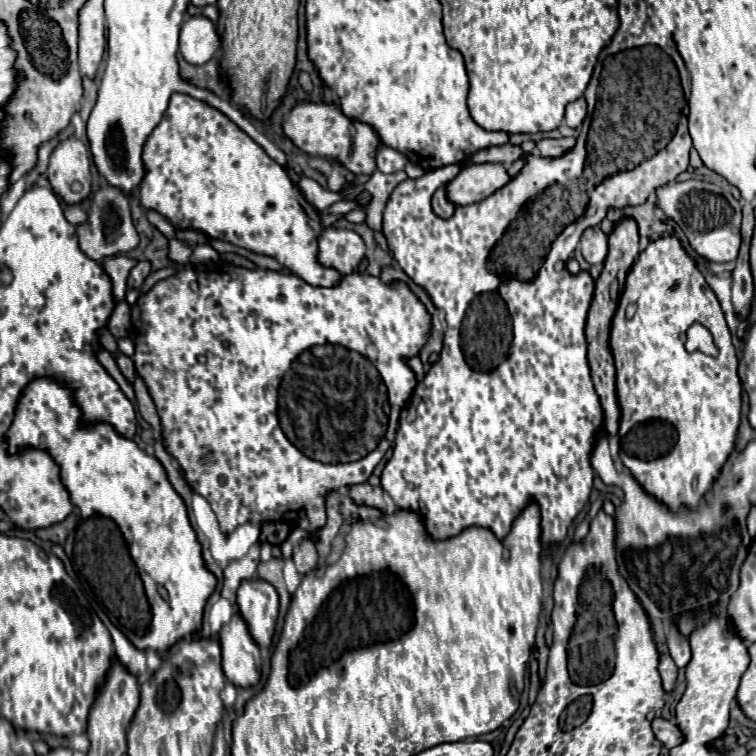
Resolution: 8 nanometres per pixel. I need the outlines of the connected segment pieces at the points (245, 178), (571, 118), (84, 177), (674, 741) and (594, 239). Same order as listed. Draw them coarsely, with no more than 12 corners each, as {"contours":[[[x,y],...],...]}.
{"contours":[[[174,94],[140,206],[310,286],[318,210],[220,110]],[[578,98],[566,106],[566,124],[580,130],[586,118],[586,100]],[[74,136],[50,154],[56,196],[90,194],[90,154]],[[654,718],[654,736],[670,750],[684,742],[676,724]],[[588,228],[580,252],[588,264],[602,264],[608,254],[606,234]]]}

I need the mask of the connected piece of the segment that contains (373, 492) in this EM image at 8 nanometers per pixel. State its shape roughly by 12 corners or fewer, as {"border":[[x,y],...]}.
{"border":[[370,484],[350,488],[356,504],[384,510],[384,490]]}

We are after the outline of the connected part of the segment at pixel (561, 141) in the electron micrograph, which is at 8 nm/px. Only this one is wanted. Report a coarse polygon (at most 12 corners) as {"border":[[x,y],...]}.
{"border":[[576,138],[540,140],[546,158],[560,158],[576,146]]}

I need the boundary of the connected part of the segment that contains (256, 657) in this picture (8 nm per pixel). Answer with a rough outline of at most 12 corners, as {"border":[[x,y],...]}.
{"border":[[240,614],[220,630],[222,666],[234,686],[260,680],[260,648]]}

